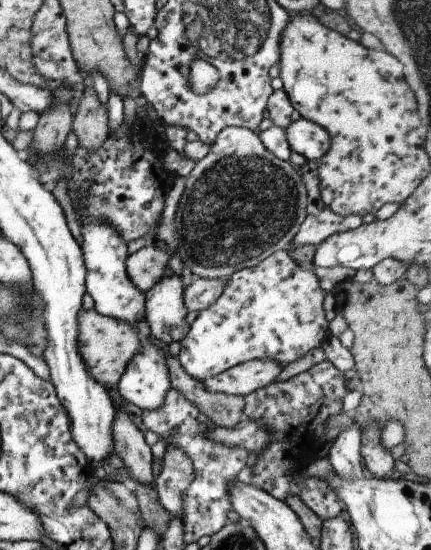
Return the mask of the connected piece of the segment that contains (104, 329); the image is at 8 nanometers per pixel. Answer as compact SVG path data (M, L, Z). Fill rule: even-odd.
M79 309L77 311L77 353L85 365L87 373L100 384L115 385L131 361L133 353L139 351L139 336L136 327L131 327L123 321L112 317L102 316L93 309Z

